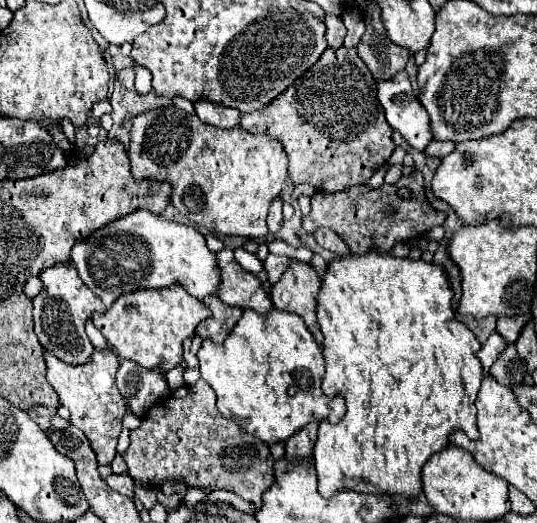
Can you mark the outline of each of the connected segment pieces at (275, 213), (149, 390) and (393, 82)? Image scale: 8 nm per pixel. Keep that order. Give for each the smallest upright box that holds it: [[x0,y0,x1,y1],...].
[[268,197,282,235],[116,361,170,417],[378,71,432,151]]

